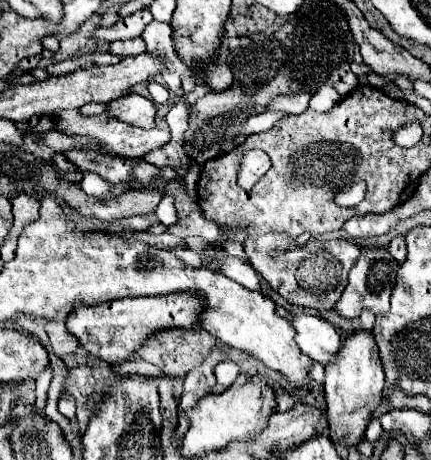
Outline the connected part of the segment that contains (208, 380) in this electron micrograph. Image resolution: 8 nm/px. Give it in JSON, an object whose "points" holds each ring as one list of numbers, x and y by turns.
{"points":[[211,351,209,357,197,365,193,371,189,371,189,375,185,377,185,383,183,383,183,393,181,393,181,399,179,399,179,417,177,417,177,427,175,427,175,435,177,437,183,437,185,431,189,429,189,421,185,417,185,411,189,407,193,407,201,397,213,393,215,389,215,375,213,375,213,367,217,363,221,363,223,359,227,359,221,351]]}

